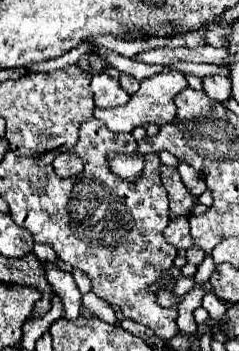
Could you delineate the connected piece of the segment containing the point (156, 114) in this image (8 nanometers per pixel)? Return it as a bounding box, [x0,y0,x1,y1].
[94,72,188,132]

